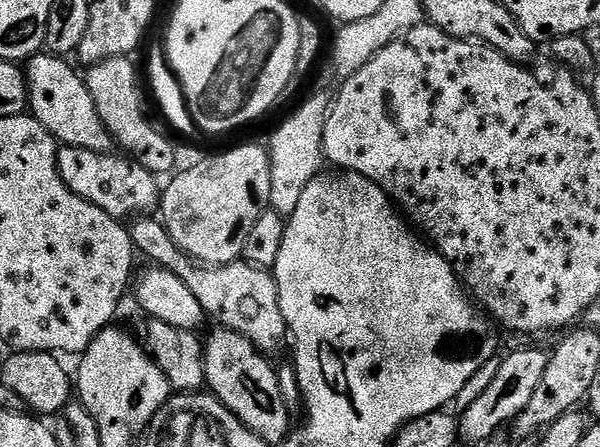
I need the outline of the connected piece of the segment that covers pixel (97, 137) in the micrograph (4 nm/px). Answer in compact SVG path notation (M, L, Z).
M40 54L26 61L27 103L30 115L35 117L41 126L49 130L60 145L69 148L84 148L94 152L111 152L113 141L107 128L93 106L93 94L89 94L86 79L75 73L76 65L62 56Z

